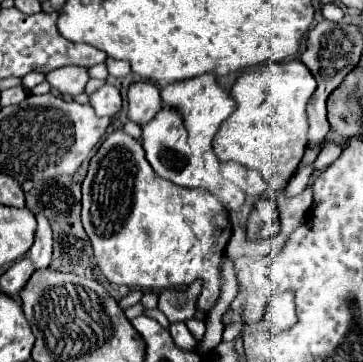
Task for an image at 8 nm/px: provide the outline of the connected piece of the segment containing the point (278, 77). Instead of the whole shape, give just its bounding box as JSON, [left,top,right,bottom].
[212,60,316,190]

